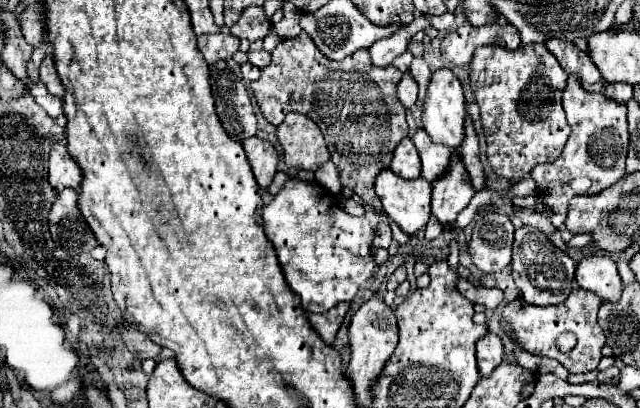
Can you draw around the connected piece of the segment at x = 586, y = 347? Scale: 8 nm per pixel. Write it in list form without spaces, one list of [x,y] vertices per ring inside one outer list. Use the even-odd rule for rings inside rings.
[[[575,287],[571,291],[571,295],[567,297],[567,301],[563,301],[559,305],[539,307],[539,305],[527,303],[525,299],[515,299],[513,303],[509,303],[505,307],[501,327],[503,327],[503,331],[507,331],[505,323],[511,323],[513,331],[515,331],[515,337],[517,337],[517,343],[523,349],[557,359],[569,373],[587,373],[587,371],[597,369],[599,361],[603,359],[601,349],[605,347],[605,335],[603,335],[603,329],[597,323],[599,305],[601,305],[601,299],[595,293],[585,291],[581,287]],[[565,331],[573,331],[575,337],[577,337],[577,345],[569,353],[559,351],[557,343],[555,343],[555,339]]]

